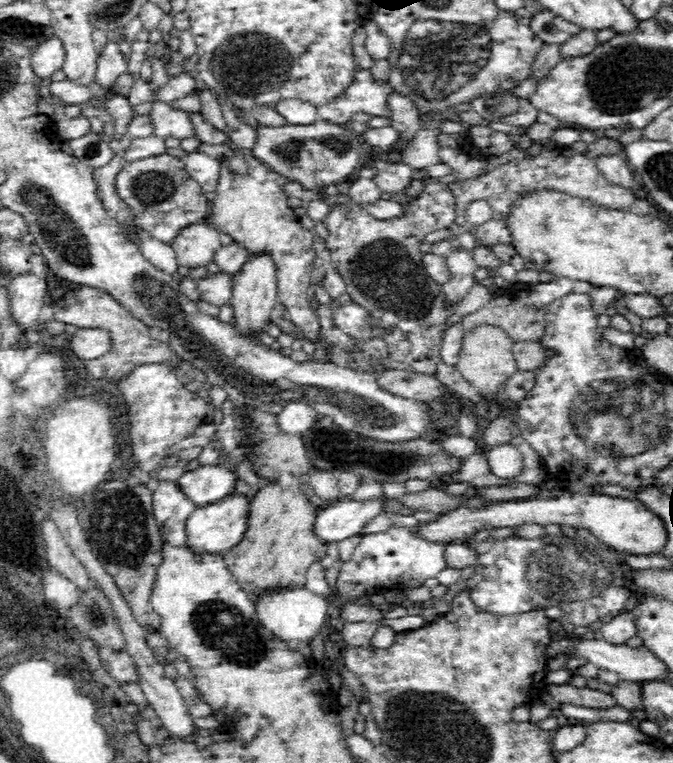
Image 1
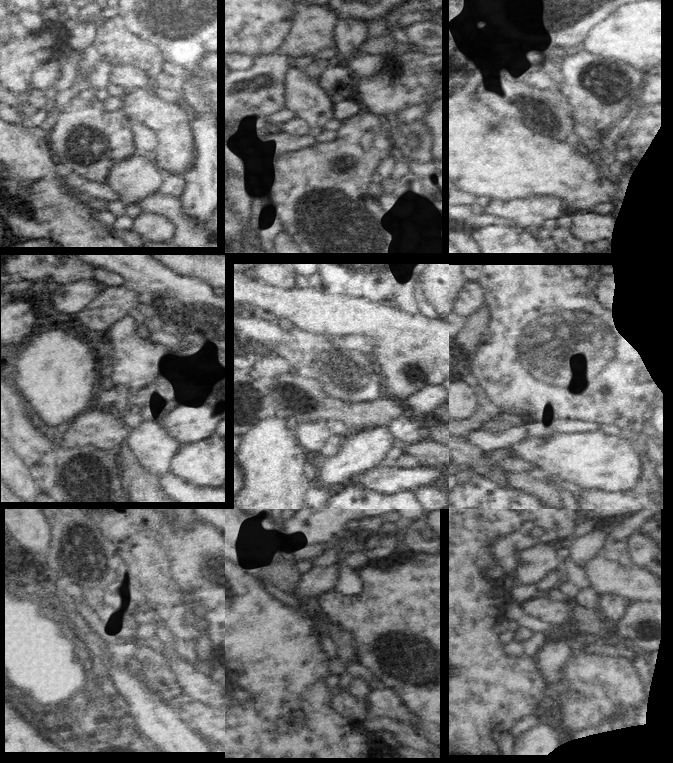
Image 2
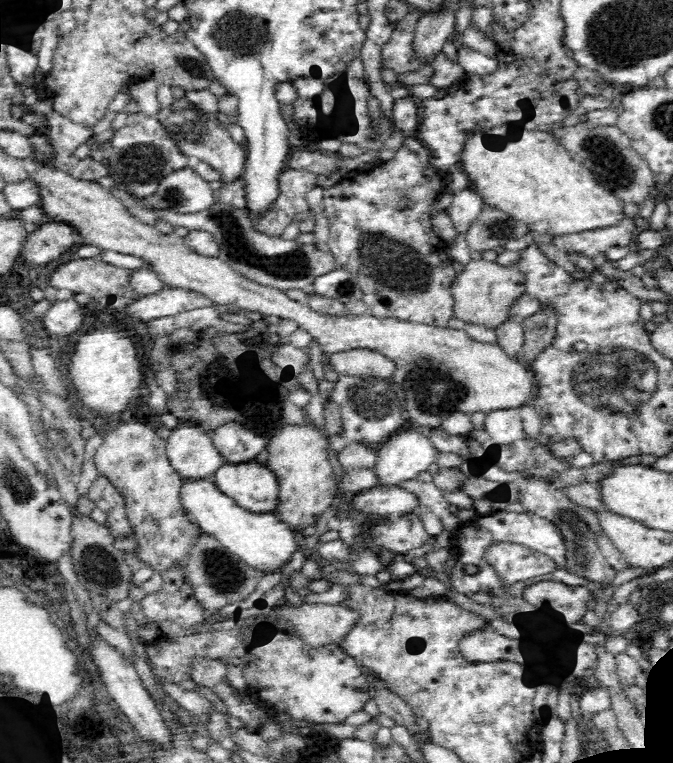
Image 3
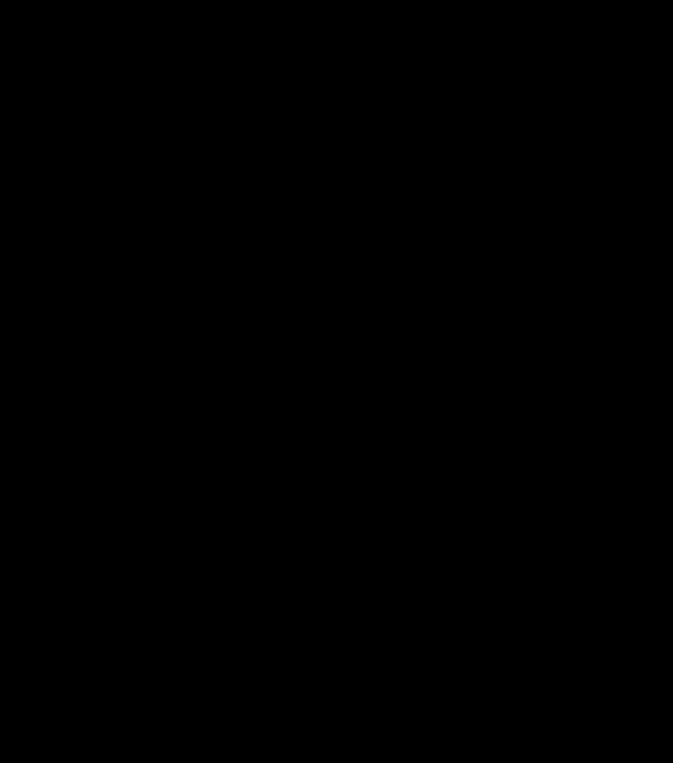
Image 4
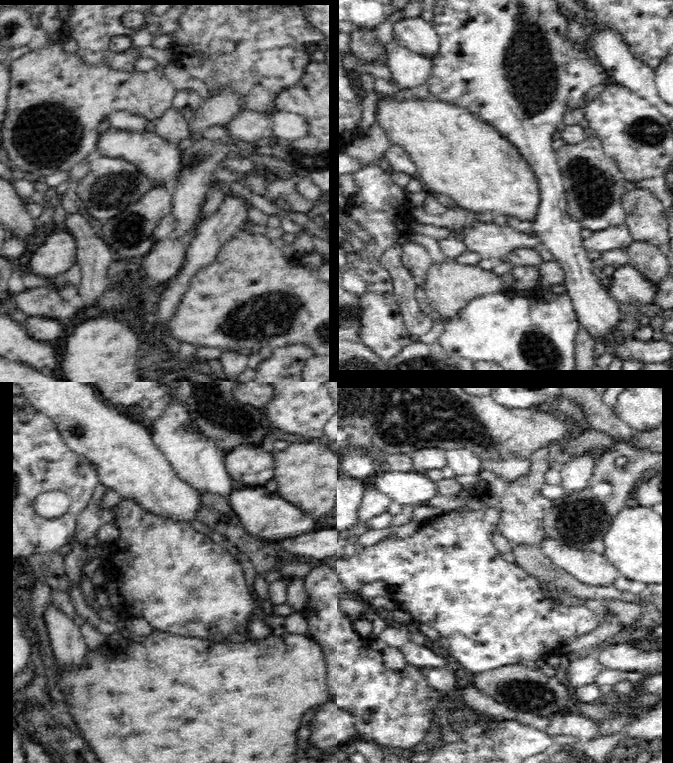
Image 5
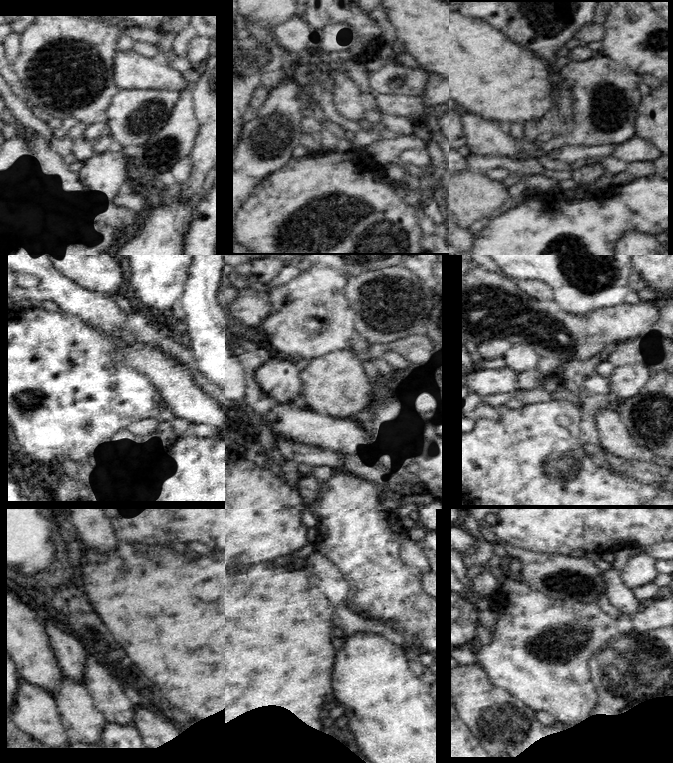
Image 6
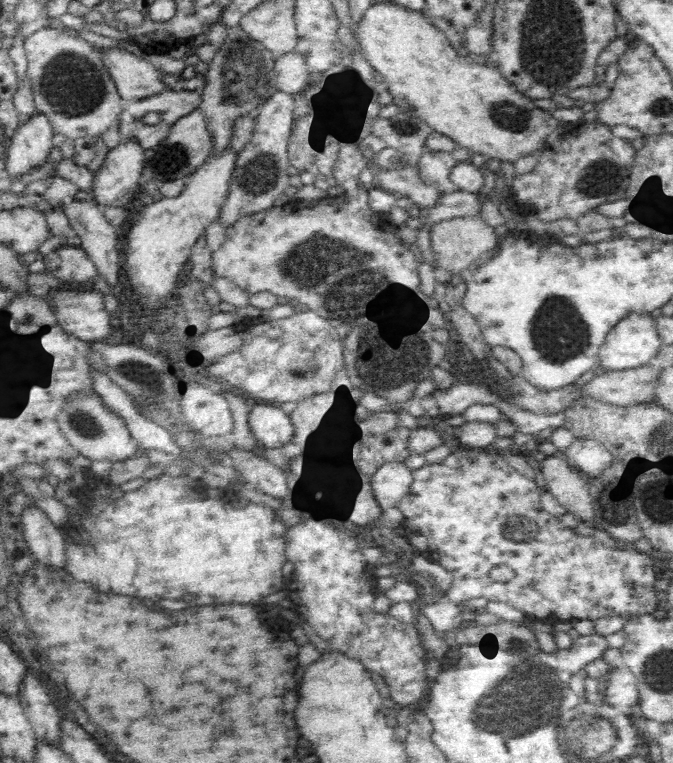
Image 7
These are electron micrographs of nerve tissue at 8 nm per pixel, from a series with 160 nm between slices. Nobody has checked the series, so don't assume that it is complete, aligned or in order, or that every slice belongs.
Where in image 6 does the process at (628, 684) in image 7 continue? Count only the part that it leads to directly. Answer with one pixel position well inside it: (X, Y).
(663, 614)

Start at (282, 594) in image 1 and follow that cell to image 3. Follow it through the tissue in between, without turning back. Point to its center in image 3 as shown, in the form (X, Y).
(261, 540)

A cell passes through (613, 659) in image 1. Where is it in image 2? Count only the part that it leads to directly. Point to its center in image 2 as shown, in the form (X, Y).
(612, 572)

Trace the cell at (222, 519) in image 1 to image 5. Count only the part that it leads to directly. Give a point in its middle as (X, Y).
(263, 514)

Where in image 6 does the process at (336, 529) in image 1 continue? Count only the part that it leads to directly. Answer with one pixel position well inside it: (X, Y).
(484, 382)

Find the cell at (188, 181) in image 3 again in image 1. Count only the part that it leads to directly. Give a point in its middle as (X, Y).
(197, 246)

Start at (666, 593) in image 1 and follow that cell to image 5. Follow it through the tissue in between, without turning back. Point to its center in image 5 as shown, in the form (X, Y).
(593, 568)

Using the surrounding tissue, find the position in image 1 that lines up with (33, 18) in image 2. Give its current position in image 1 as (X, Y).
(106, 59)

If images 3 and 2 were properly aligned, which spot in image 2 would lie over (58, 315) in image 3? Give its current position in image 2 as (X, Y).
(15, 297)

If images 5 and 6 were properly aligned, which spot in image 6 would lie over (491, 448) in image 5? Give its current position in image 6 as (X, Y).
(556, 346)

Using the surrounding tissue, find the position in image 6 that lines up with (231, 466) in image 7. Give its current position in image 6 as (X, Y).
(249, 425)

